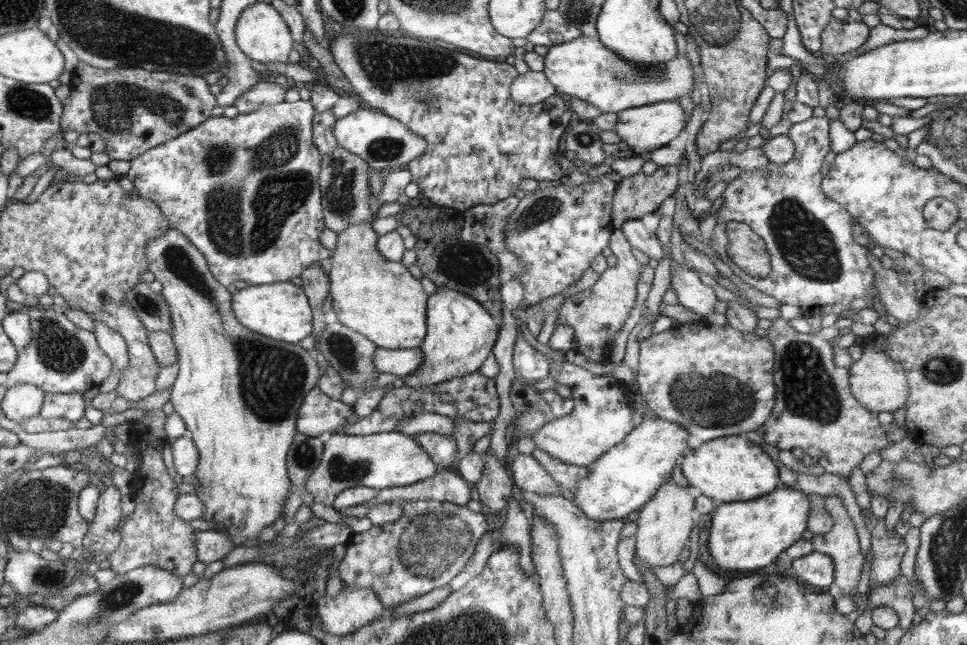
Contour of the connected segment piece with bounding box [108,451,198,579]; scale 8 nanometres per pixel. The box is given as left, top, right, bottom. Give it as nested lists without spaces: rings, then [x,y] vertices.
[[[148,451],[142,453],[140,466],[133,474],[133,493],[136,509],[130,517],[124,518],[120,525],[121,541],[110,555],[110,568],[116,573],[125,573],[134,568],[155,566],[174,573],[183,579],[192,572],[192,565],[198,559],[195,547],[195,532],[190,523],[176,516],[174,506],[178,499],[176,482],[166,474],[162,458],[148,460]]]

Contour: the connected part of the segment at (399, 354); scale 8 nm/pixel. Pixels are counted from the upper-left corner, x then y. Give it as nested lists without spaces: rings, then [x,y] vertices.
[[[420,347],[415,349],[388,350],[379,348],[374,357],[375,368],[379,374],[393,374],[404,379],[416,373],[423,364],[425,356]]]

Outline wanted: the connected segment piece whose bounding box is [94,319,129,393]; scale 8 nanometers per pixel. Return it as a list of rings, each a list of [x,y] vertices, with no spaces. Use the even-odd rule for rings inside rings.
[[[94,319],[94,333],[107,356],[114,362],[114,371],[103,384],[99,385],[101,393],[113,392],[128,365],[128,350],[125,338],[116,330]]]

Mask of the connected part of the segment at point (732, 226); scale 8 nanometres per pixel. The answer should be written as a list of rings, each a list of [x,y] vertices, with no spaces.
[[[736,221],[727,223],[726,236],[730,258],[746,274],[754,278],[766,278],[770,274],[770,253],[766,249],[766,241],[750,225]]]

